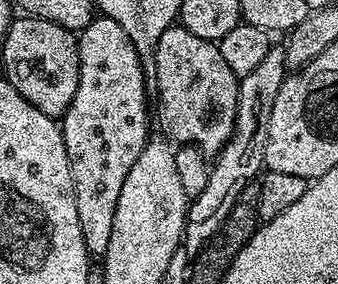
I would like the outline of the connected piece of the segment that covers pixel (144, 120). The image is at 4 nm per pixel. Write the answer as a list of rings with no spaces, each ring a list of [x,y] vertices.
[[[103,16],[93,17],[92,23],[79,31],[78,56],[78,92],[74,92],[74,100],[70,100],[68,111],[62,116],[62,129],[74,180],[74,196],[78,200],[82,240],[89,255],[102,256],[107,252],[123,181],[150,138],[150,97],[143,87],[140,53],[132,38],[122,32],[122,24]]]

